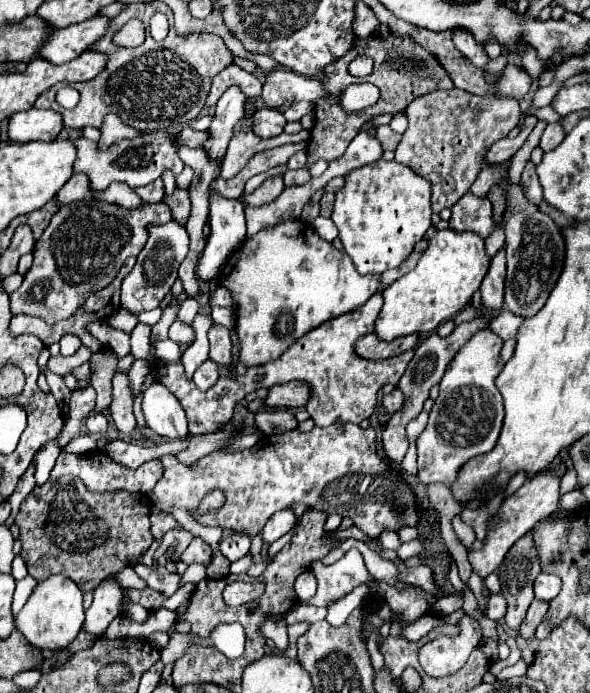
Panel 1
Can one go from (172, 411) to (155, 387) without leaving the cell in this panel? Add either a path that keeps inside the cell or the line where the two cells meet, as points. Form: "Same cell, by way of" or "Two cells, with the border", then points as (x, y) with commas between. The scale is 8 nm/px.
Same cell, by way of (163, 399)

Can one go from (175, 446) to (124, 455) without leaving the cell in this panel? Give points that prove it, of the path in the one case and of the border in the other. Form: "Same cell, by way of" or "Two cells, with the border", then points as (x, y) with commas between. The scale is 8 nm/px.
Same cell, by way of (149, 452)

